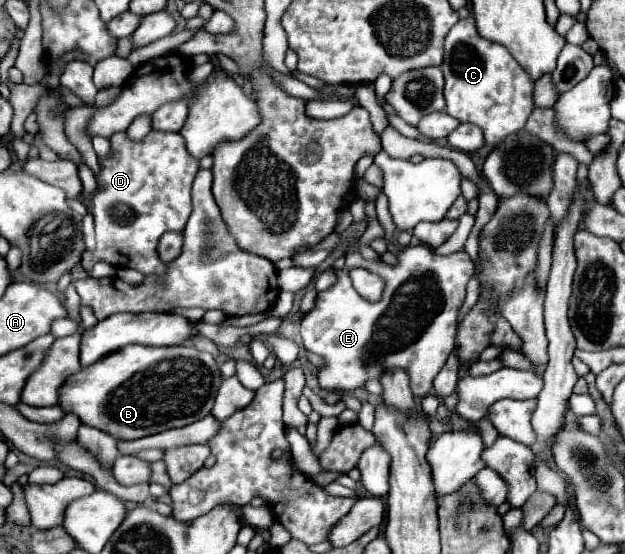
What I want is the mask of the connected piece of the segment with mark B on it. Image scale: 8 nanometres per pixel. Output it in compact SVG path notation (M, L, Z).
M131 344L103 356L95 364L71 376L63 384L59 396L61 396L61 408L65 412L75 412L83 424L105 430L117 440L133 440L159 434L171 428L181 428L205 418L213 408L219 386L221 386L221 372L215 358L209 352L199 352L193 346L155 348L155 346Z

